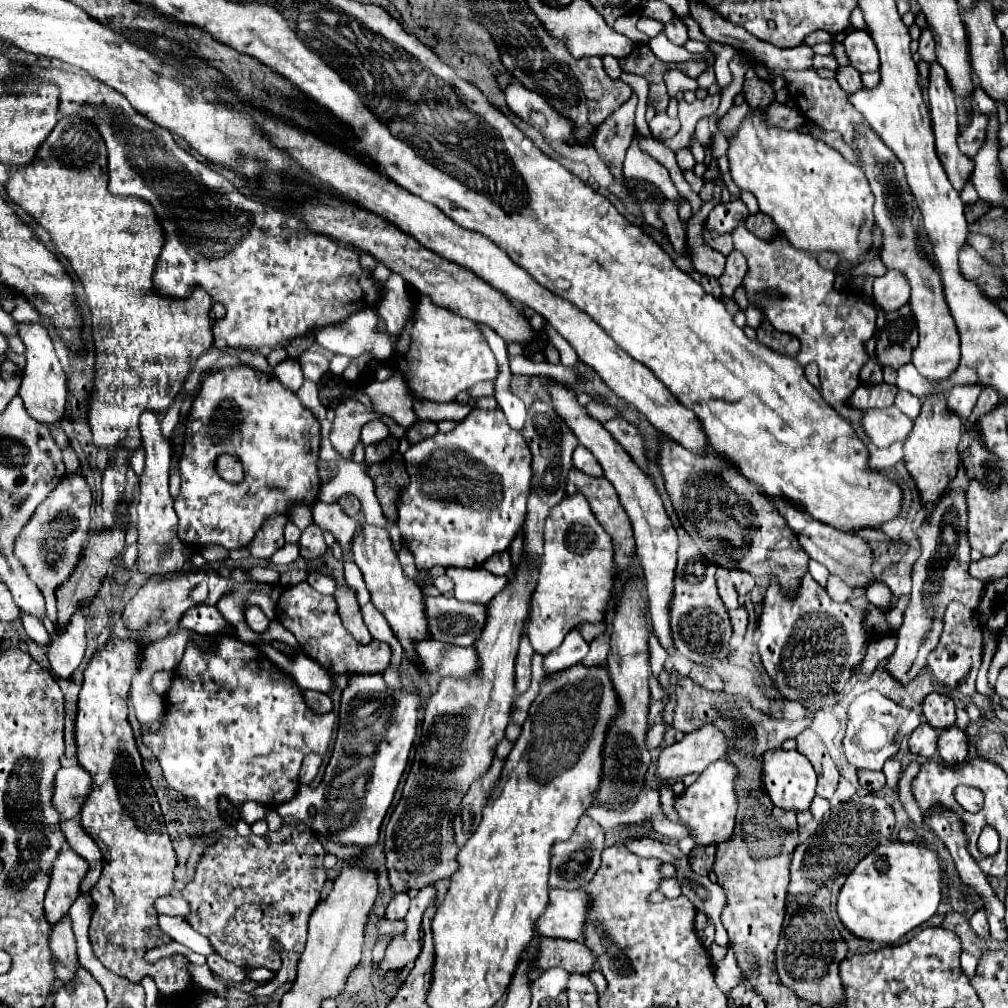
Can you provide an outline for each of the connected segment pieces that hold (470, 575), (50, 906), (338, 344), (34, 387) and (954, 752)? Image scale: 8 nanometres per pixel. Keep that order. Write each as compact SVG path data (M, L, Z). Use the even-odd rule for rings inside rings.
M449 567L445 569L445 575L455 583L457 599L467 599L477 603L489 603L509 583L509 577L493 575L483 567L477 567L477 569Z
M65 845L57 863L53 865L51 883L45 897L45 919L51 927L67 915L69 907L79 895L81 879L87 875L87 871L89 863L85 863L85 859Z
M369 307L357 311L357 315L349 315L345 323L333 323L333 327L321 327L317 331L317 343L333 353L359 357L367 351L375 355L375 359L385 361L391 357L391 339L389 333L377 331L377 313Z
M17 323L17 335L25 345L25 373L19 389L19 397L25 401L25 407L33 419L53 425L57 423L67 409L67 375L59 363L49 331L39 323Z
M953 725L953 727L943 729L943 731L939 733L937 749L939 749L941 759L943 759L947 765L963 763L965 757L967 757L967 747L969 747L967 735L965 735L959 727Z

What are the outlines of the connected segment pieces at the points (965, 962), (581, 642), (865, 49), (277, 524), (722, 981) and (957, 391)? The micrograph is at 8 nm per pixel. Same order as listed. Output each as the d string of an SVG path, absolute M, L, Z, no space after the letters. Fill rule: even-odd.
M962 952L960 955L960 966L963 971L970 979L972 979L976 972L978 960L972 955Z
M573 629L565 635L565 641L557 649L545 655L545 667L549 667L549 671L563 671L577 665L587 653L589 653L587 641L581 637L577 629Z
M853 31L843 41L845 51L851 59L851 65L865 73L865 71L879 71L879 55L869 31Z
M277 515L277 519L269 519L269 523L265 523L265 527L261 527L261 531L257 531L253 543L249 545L249 553L257 559L269 559L277 549L281 549L285 545L283 539L283 527L287 523L285 515Z
M727 955L723 961L719 961L715 965L715 981L719 985L719 989L723 989L725 993L731 991L733 987L737 987L743 979L741 969L737 967L737 961L733 955Z
M957 385L947 395L947 409L951 413L957 413L961 421L967 421L977 403L979 393L981 393L981 387L977 385Z

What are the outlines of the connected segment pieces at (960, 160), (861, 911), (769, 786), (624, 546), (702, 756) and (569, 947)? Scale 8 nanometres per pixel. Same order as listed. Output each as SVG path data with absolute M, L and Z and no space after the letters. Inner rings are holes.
M931 63L931 77L929 77L929 109L931 109L931 119L933 119L933 131L935 131L935 145L937 145L937 155L941 159L941 165L945 167L947 171L947 177L951 181L951 185L961 191L965 181L971 177L973 173L973 167L975 163L965 157L959 147L957 147L957 135L959 135L959 129L957 129L957 105L955 105L955 95L949 87L949 81L947 81L947 75L943 71L943 67L939 63Z
M879 845L851 871L837 897L837 913L843 927L857 939L895 943L913 927L931 919L941 901L943 867L939 855L925 845Z
M773 749L773 751L763 753L763 757L761 757L761 785L775 807L781 807L785 811L797 811L797 813L807 811L815 797L815 783L817 783L817 775L813 771L813 765L799 751Z
M575 467L569 471L569 479L567 479L567 495L573 495L573 493L583 493L587 499L589 499L589 505L597 517L597 521L603 525L603 529L613 537L613 545L615 545L615 563L617 563L617 569L625 571L631 567L631 553L635 551L635 539L633 539L633 529L631 529L631 523L629 523L629 517L625 515L625 509L621 507L619 503L619 497L617 493L613 491L613 485L605 479L605 477L591 477L591 475L585 475L583 471L577 471Z
M703 725L687 733L683 741L661 751L657 761L657 781L673 783L689 773L705 771L713 761L727 755L727 739L715 725Z
M541 937L541 953L537 957L535 969L545 971L551 967L563 967L569 973L591 973L599 969L597 959L583 941Z

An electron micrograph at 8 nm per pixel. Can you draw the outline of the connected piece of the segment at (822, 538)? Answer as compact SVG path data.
M769 497L771 503L777 507L777 511L785 517L785 523L797 533L797 539L801 543L801 547L805 549L805 553L819 561L821 565L825 565L829 569L829 573L841 577L847 585L851 585L853 589L861 587L865 589L867 583L873 579L871 573L871 565L875 561L871 547L867 545L867 541L863 541L861 537L853 535L853 533L845 533L839 531L835 527L829 527L827 523L819 523L817 519L813 519L809 513L799 511L799 507L793 507L793 503L785 501L785 499L777 499L777 497Z

